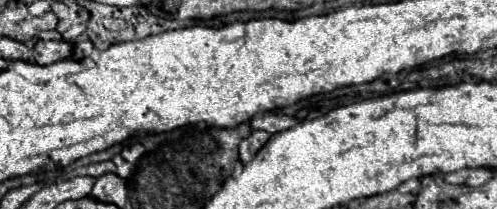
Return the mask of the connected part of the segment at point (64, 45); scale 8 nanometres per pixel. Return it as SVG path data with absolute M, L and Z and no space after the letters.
M39 39L33 49L33 61L37 65L49 65L59 59L65 59L73 49L73 43L69 41L43 41Z

